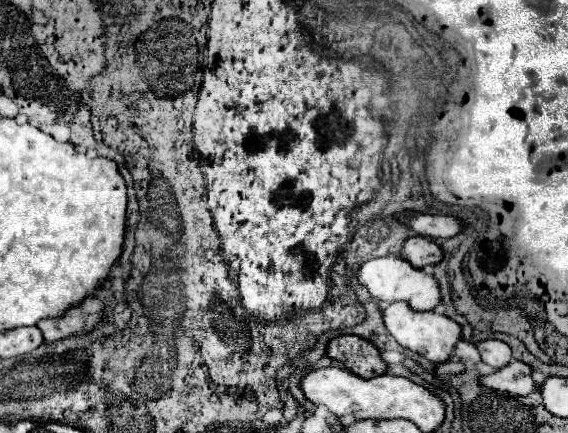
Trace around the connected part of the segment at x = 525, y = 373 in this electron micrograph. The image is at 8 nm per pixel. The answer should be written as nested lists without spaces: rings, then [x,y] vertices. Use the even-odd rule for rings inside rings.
[[[513,360],[509,366],[501,368],[499,372],[481,378],[481,384],[499,390],[499,392],[507,392],[513,396],[523,396],[523,394],[531,394],[537,392],[537,382],[533,380],[533,370],[519,360]]]

